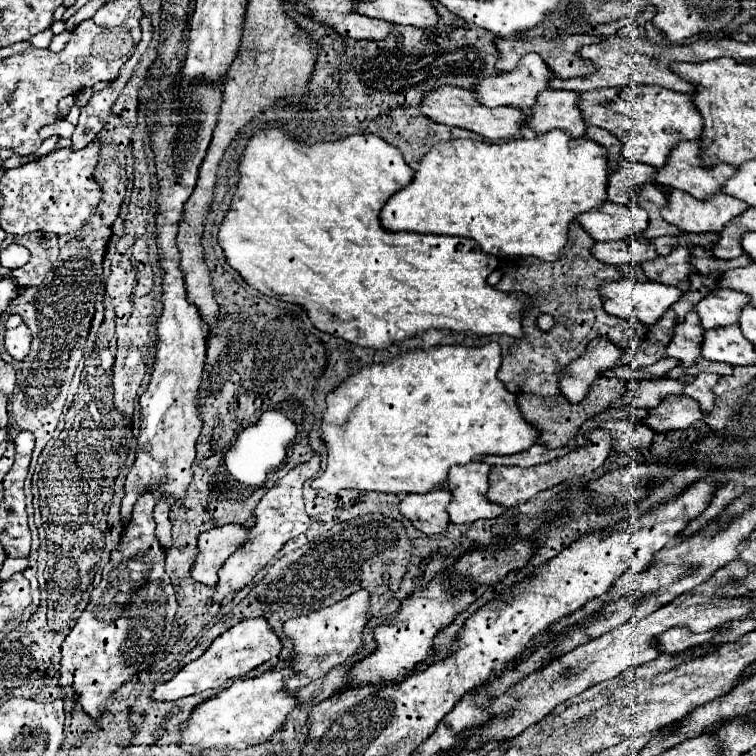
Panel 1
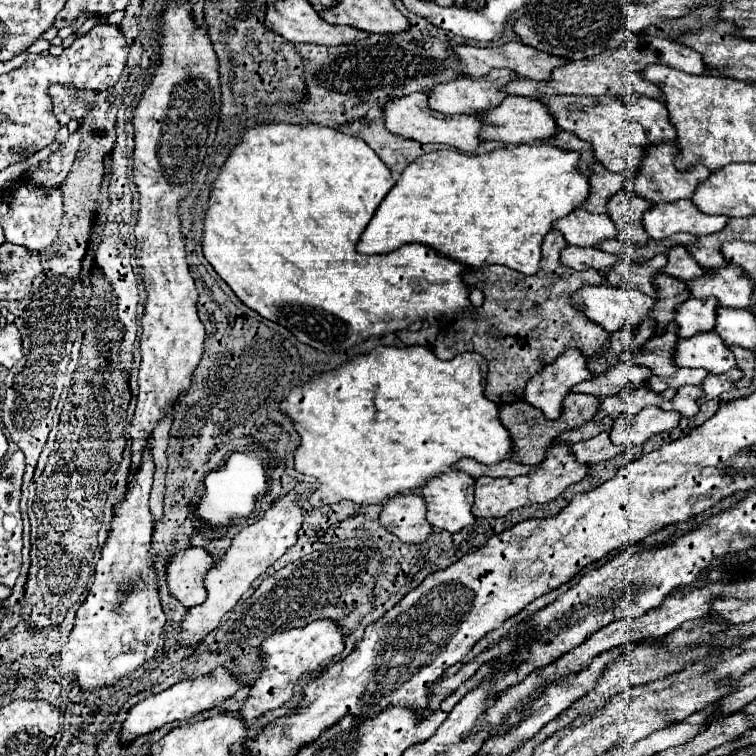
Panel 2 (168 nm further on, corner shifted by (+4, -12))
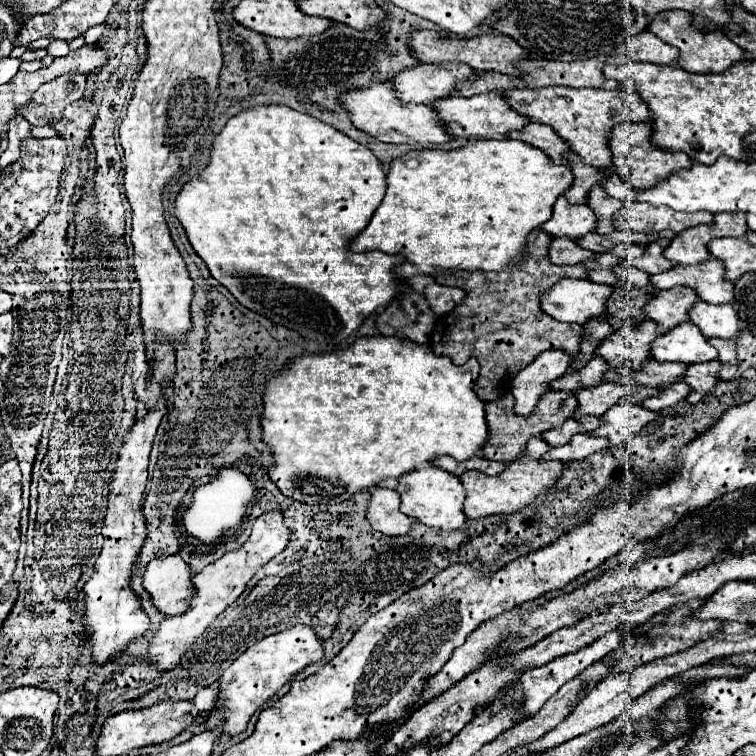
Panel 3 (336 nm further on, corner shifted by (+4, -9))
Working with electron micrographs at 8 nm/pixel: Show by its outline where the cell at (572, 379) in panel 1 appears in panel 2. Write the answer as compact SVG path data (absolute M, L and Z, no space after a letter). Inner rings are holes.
M569 348L567 352L557 356L557 360L553 364L543 366L535 376L529 378L529 382L525 386L525 392L523 392L523 398L533 408L541 410L545 418L555 420L557 416L561 416L561 400L571 392L571 386L575 386L575 384L579 384L583 380L589 380L589 378L591 378L591 372L587 370L585 356L581 356L581 352L577 352L575 348Z

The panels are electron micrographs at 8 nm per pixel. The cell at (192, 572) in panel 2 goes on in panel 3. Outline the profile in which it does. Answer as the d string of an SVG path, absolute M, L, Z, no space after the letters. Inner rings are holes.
M179 553L153 559L143 575L143 587L165 615L181 615L189 611L193 599L191 581L191 565L185 563Z

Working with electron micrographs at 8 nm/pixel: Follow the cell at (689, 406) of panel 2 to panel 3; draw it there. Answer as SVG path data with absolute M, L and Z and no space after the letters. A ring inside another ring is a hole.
M677 381L669 387L661 387L659 391L661 391L659 397L645 399L645 401L641 401L641 405L647 407L649 411L661 411L661 409L667 409L667 407L675 407L681 401L685 401L685 397L689 393L689 385L685 385L685 381Z

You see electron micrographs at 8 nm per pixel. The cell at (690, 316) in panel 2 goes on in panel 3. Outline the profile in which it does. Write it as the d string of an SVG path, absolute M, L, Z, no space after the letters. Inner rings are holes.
M689 287L657 291L653 301L645 305L645 315L659 325L657 333L665 335L669 329L689 321L689 309L693 309L697 301L697 293L693 293Z

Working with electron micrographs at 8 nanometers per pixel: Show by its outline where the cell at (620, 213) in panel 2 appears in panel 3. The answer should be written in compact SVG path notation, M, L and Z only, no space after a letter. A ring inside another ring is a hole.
M595 185L595 187L591 189L591 193L589 193L587 205L589 205L589 207L595 211L595 215L597 215L597 229L595 229L595 231L597 231L599 235L609 235L609 233L613 233L613 229L615 229L613 217L615 217L615 213L625 205L625 201L615 199L615 197L609 197L601 185Z

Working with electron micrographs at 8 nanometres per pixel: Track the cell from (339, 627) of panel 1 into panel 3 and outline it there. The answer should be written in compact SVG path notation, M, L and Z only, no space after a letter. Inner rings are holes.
M295 625L293 629L257 641L243 655L239 655L229 669L223 671L219 679L217 707L207 713L207 729L221 729L229 735L245 731L251 715L261 709L285 683L289 683L289 675L303 671L319 659L323 659L323 641L305 625Z

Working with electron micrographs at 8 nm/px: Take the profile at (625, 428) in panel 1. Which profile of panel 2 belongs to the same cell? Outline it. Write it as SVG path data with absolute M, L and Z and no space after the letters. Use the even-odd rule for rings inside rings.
M601 432L595 438L581 440L581 442L573 444L571 452L573 452L575 460L581 462L581 464L595 464L595 462L601 462L601 460L615 456L615 446L611 444L609 434Z

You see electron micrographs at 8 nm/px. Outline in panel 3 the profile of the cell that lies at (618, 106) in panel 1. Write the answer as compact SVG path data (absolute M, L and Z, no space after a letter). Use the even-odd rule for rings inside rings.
M543 87L543 89L511 89L505 91L505 99L509 105L527 115L531 121L539 121L551 125L561 139L565 139L571 149L591 167L607 169L613 165L611 149L609 149L609 135L613 127L625 121L637 123L651 123L651 111L641 101L641 97L627 89L571 89L571 87Z

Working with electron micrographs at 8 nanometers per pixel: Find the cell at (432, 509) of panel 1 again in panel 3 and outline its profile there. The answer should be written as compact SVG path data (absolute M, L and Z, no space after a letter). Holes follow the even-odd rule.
M377 487L371 491L369 507L367 507L367 519L375 531L381 531L385 535L405 535L409 533L409 527L413 527L415 519L409 515L403 515L399 509L401 497L397 491Z

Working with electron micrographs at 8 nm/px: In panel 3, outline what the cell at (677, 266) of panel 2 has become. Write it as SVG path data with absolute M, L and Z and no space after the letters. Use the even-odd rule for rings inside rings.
M655 241L655 243L649 243L649 253L643 255L641 259L633 259L633 261L623 261L623 265L629 265L629 267L637 267L637 269L643 269L651 275L655 273L661 273L661 271L667 271L669 267L673 267L675 263L665 259L663 255L663 247Z

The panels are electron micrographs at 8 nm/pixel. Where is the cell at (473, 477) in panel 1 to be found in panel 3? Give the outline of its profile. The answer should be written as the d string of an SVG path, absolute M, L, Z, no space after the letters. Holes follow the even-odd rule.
M435 465L419 467L419 469L407 473L405 477L401 477L397 491L401 495L401 511L429 527L453 531L453 529L459 529L467 519L463 513L465 487L461 485L461 479L453 473L447 473L439 467L435 467Z

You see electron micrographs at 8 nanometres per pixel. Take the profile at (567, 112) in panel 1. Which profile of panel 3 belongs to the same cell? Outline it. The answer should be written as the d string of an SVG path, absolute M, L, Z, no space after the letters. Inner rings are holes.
M495 91L473 95L473 97L459 97L459 95L445 97L443 101L435 101L433 109L441 115L443 123L447 125L447 129L453 137L465 137L465 139L469 139L469 137L503 139L511 131L523 129L529 123L529 117L515 113L515 109L509 105L509 101L505 101L505 97Z

